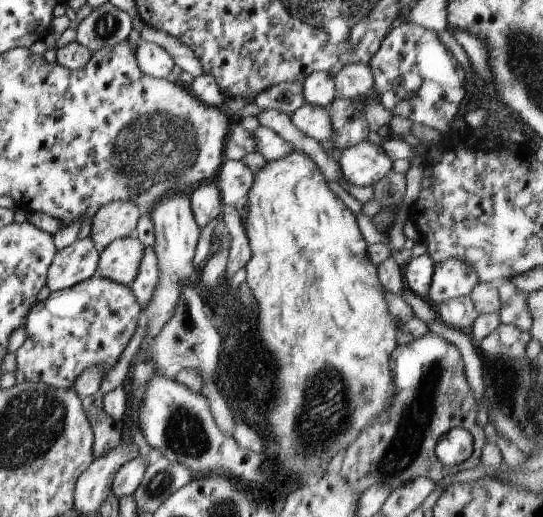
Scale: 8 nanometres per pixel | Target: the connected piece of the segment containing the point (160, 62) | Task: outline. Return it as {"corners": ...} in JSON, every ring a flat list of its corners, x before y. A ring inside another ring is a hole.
{"corners":[[138,42,136,60,140,70,157,79,171,79,175,62,169,52,151,42]]}

